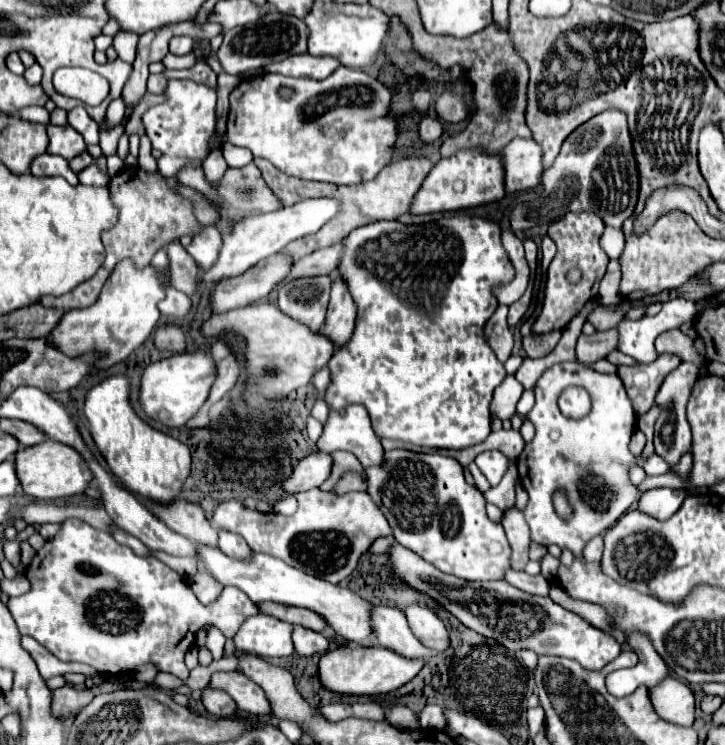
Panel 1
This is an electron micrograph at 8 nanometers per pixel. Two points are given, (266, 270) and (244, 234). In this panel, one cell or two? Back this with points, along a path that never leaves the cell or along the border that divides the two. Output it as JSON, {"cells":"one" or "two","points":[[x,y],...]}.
{"cells":"two","points":[[217,283],[225,280],[227,277],[240,276],[240,274],[244,274],[244,272],[253,268],[262,260],[281,253]]}

